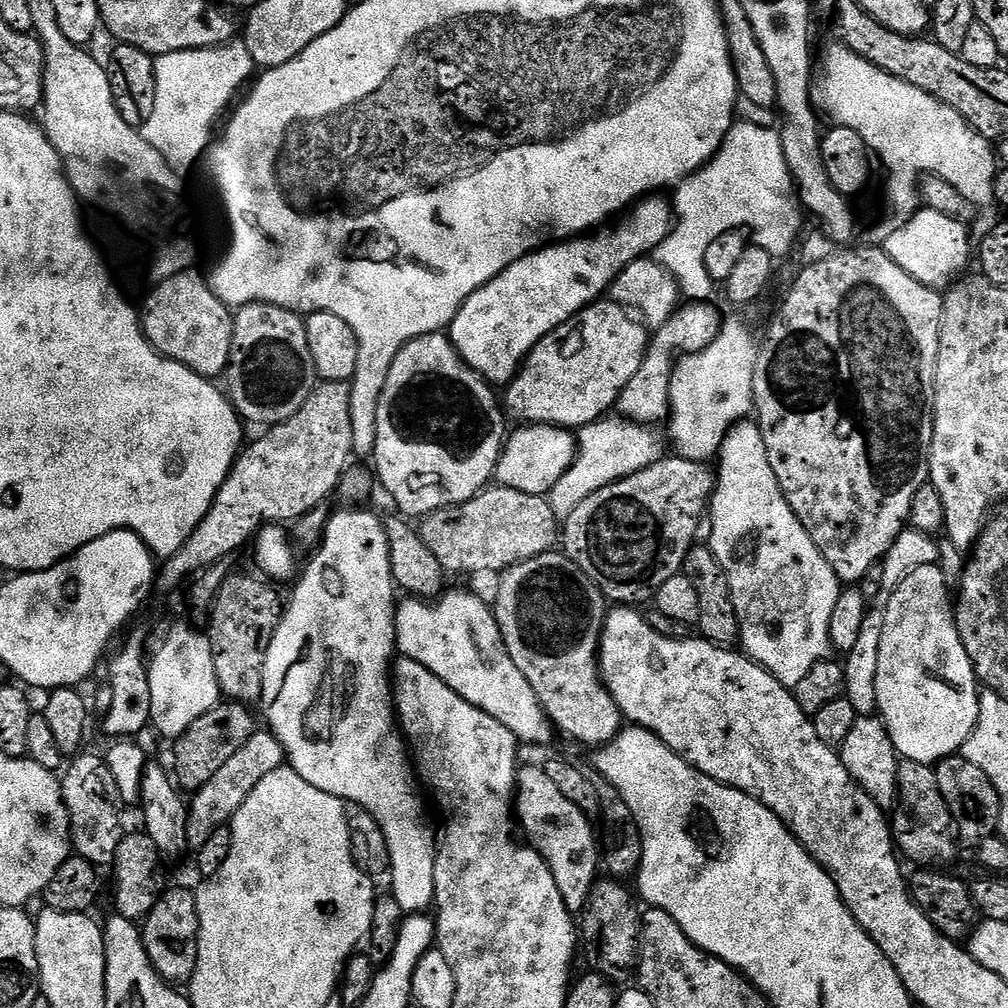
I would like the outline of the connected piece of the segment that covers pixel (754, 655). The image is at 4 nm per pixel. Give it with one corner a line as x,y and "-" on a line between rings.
745,418
730,426
714,468
716,488
710,501
712,533
706,544
712,549
714,558
718,558
718,566
722,566
726,582
730,582
730,598
734,598
734,610
740,623
739,643
744,643
743,651
748,659
761,664
783,688
794,690
798,682
806,678
810,666
833,655
830,614
842,591
840,579
834,570
830,570
830,562
822,558
818,546
814,546
802,522
798,522
794,510
790,510
778,486
778,478
774,478
774,470
770,470
766,442
755,419

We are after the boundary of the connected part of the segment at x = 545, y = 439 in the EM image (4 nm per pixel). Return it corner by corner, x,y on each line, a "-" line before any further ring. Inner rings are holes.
549,424
520,426
513,436
511,433
504,441
504,450
496,467
495,483
505,488
522,490
526,494
544,496
551,492
566,470
572,468
576,460
577,443
577,437
567,428
555,428

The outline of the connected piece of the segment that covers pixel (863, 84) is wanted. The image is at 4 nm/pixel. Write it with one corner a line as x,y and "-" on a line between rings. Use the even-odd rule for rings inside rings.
835,47
829,50
824,60
824,81
818,84
819,91
820,88
824,91
824,104
832,115
831,123
857,132
868,143
880,164
888,160
886,168
892,168
892,184
918,184
921,177
927,174
950,182
950,186
954,186
954,190
958,190
958,194
962,194
969,205
993,203
998,156
981,132
971,128
962,114
938,98
918,90
918,86
910,86
910,82
902,82
902,78
886,74
886,70
866,62
866,58
854,54
848,48

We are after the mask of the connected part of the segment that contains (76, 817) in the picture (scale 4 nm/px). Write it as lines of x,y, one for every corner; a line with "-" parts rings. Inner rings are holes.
86,753
77,755
65,767
60,778
68,810
69,843
75,855
86,858
97,868
106,868
115,860
123,836
119,828
124,805
116,780
103,757

